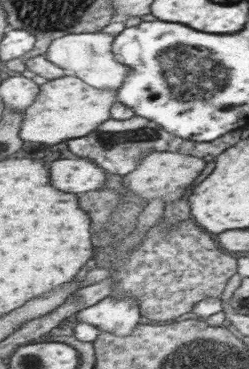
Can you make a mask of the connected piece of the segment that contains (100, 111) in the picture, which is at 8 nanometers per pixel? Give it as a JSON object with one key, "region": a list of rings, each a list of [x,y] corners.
{"region":[[[62,76],[41,85],[40,94],[28,106],[20,128],[20,137],[30,143],[56,145],[84,137],[112,118],[112,106],[118,101],[116,89],[96,89],[81,77]]]}

